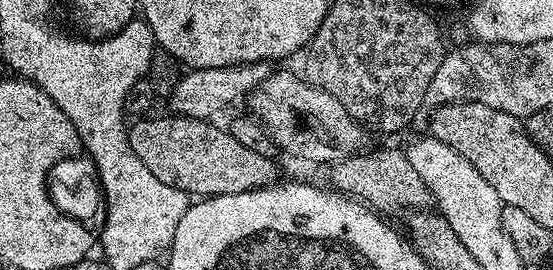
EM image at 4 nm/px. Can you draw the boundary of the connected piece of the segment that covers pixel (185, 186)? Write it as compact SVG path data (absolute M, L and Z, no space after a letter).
M170 116L143 117L128 128L130 147L162 183L180 189L192 198L202 199L266 189L280 180L280 162L276 158L249 151L249 147L237 143L226 128L218 129L207 119Z

